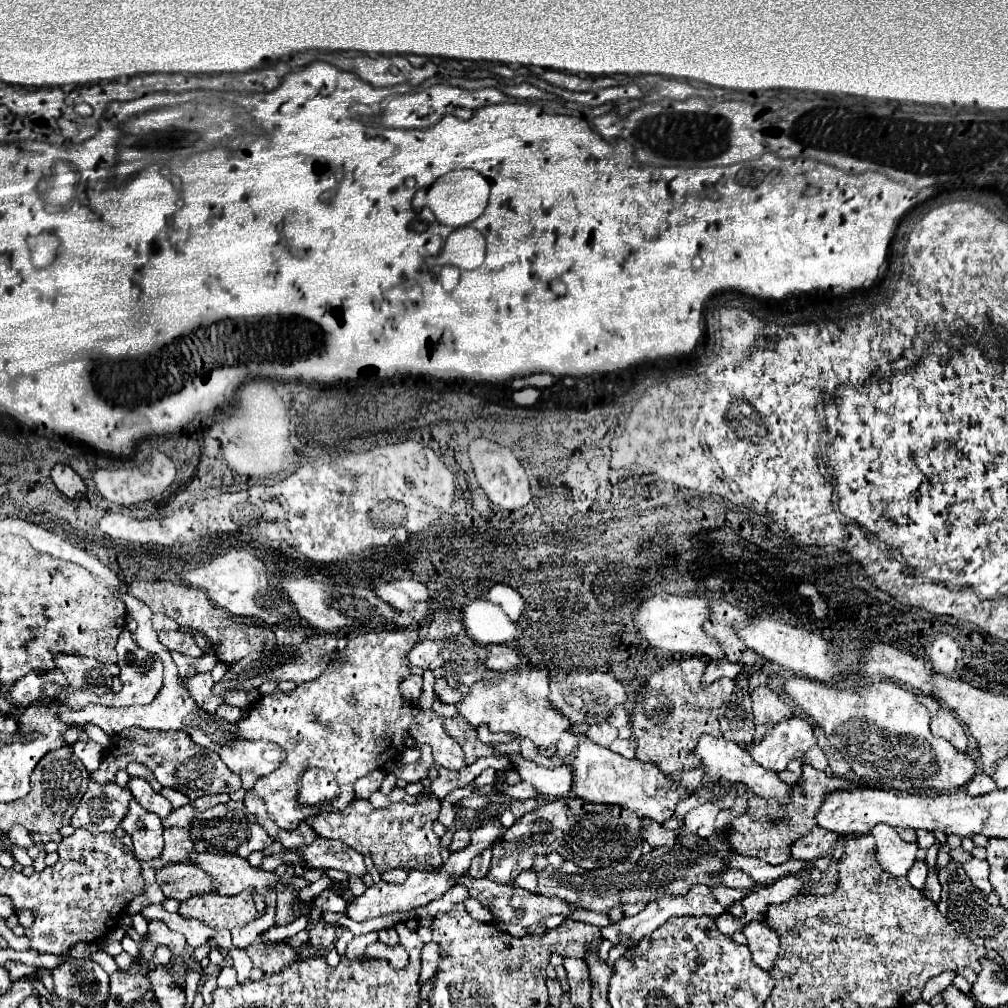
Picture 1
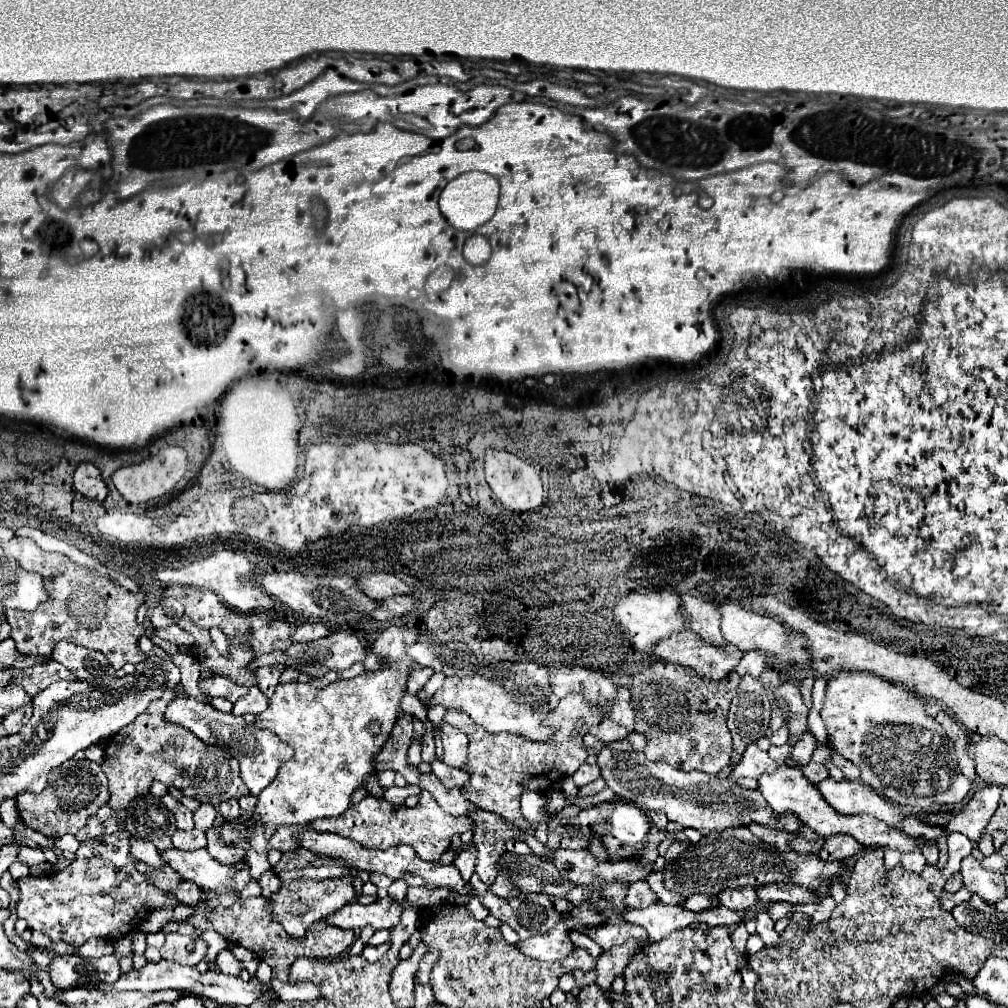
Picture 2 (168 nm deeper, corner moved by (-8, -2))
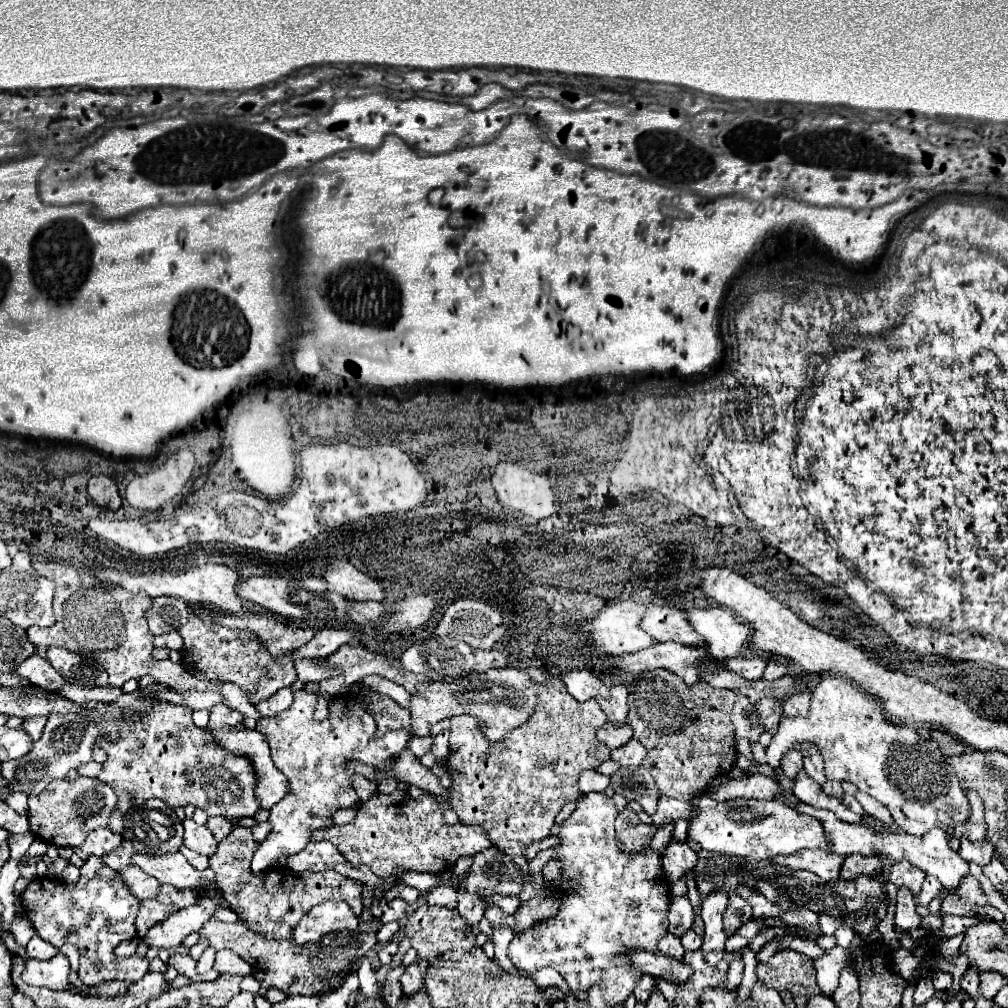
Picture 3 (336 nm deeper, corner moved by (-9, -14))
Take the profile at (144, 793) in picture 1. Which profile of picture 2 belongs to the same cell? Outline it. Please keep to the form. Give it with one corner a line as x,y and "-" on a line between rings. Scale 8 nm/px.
171,794
161,796
159,802
161,802
165,808
171,810
171,814
173,814
175,820
177,820
177,828
179,828
179,830
189,830
189,828
193,828
193,814
191,814
191,810
187,810
187,808
185,808
181,802
177,802

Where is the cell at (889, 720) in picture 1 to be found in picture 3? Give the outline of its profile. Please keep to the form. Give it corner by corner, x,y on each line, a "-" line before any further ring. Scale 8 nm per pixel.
828,676
812,690
808,718
784,716
778,734
766,748
768,766
778,768
782,754
796,742
816,744
824,756
826,778
854,782
860,792
866,792
884,804
896,826
906,834
924,836
924,832
936,826
938,810
948,812
956,822
964,822
970,816
968,798
960,790
958,778
938,744
922,740
908,726
890,724
884,718
882,704
844,678

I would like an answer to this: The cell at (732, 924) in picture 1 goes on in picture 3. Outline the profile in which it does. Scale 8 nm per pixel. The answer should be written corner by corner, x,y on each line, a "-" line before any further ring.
738,958
738,960
732,960
730,962
730,968
728,968
728,978
724,982
724,988
726,990
736,990
742,982
742,972
744,972
744,962

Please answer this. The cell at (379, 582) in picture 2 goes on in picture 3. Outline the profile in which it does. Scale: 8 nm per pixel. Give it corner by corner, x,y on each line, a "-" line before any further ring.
336,562
330,570
326,570
324,580
328,582
330,592
338,592
348,600
378,600
386,598
384,588
374,582
364,572
356,570
350,562

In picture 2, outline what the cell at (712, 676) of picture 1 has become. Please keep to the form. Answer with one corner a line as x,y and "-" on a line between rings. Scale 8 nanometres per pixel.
745,652
743,660
735,668
735,672
739,676
749,674
749,676
755,676
755,678
759,678
759,674
763,670
765,670
765,654
761,654
761,652

